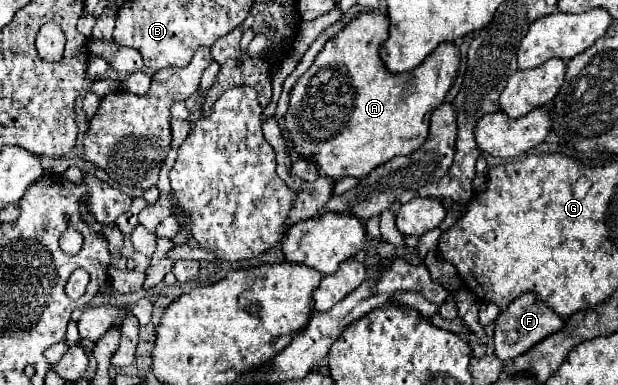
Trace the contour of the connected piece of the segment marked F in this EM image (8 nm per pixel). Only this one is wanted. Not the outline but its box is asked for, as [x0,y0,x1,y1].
[494,294,564,362]

